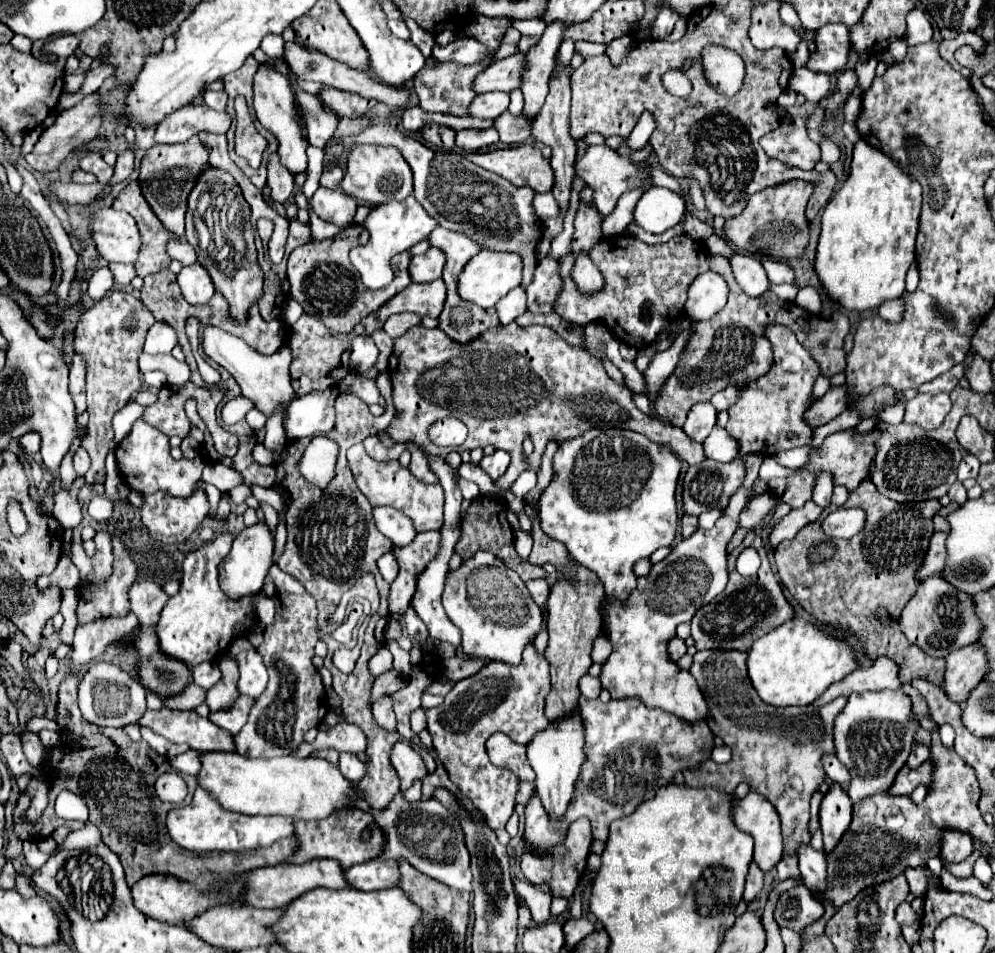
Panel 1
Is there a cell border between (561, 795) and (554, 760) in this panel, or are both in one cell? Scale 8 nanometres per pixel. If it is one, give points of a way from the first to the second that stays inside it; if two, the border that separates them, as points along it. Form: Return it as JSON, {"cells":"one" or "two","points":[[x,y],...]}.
{"cells":"one","points":[[564,779]]}

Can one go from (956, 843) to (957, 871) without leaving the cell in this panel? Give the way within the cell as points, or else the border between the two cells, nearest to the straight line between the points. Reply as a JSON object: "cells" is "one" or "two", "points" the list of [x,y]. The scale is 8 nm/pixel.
{"cells":"two","points":[[944,864],[961,863],[962,861],[966,860],[971,854],[975,853],[976,844]]}

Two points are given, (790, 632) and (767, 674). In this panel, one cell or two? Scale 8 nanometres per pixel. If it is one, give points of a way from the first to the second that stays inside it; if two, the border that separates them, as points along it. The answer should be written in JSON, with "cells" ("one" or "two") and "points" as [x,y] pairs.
{"cells":"one","points":[[780,656]]}

